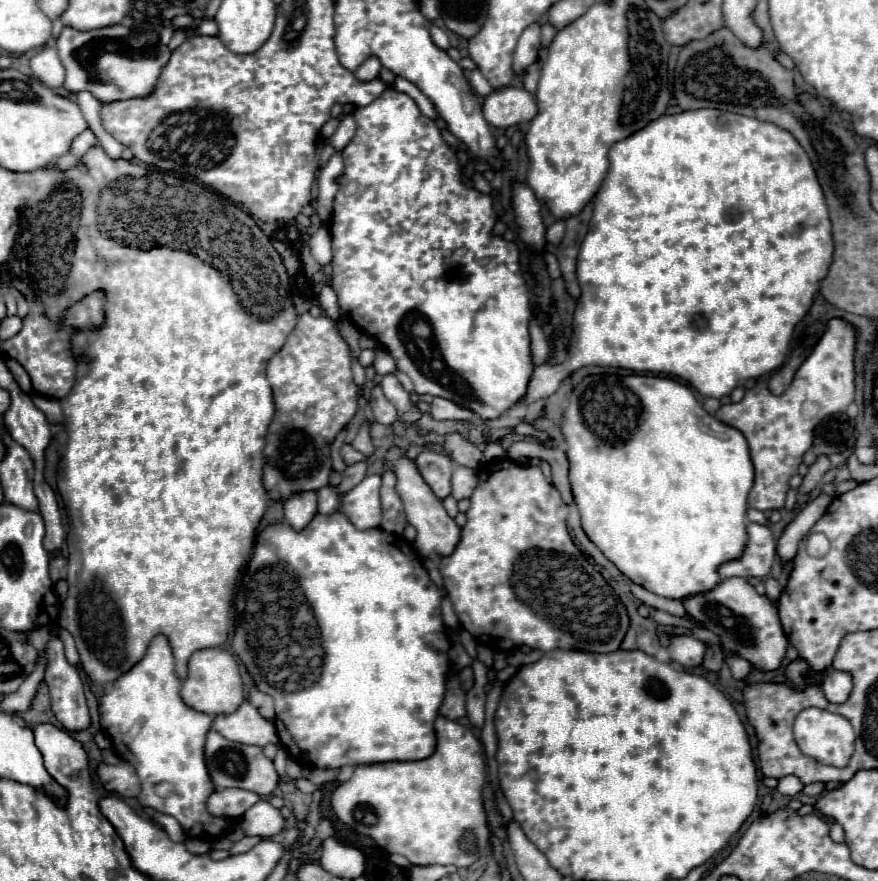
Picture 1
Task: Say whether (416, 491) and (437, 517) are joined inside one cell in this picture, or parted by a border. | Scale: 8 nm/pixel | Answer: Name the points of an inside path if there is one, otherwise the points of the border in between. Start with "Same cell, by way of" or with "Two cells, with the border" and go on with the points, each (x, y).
Same cell, by way of (430, 503)

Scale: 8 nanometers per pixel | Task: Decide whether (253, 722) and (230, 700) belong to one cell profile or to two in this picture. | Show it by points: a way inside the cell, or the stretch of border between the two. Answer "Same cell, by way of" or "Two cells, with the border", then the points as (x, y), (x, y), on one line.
Two cells, with the border (214, 717), (221, 714), (232, 714), (235, 710), (239, 709), (239, 706), (241, 706), (243, 702), (246, 702), (247, 700)

